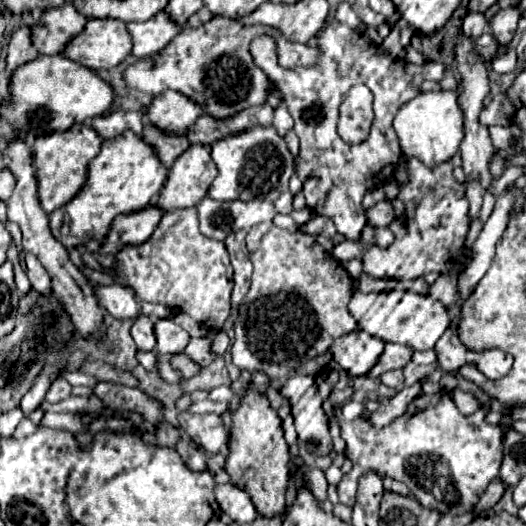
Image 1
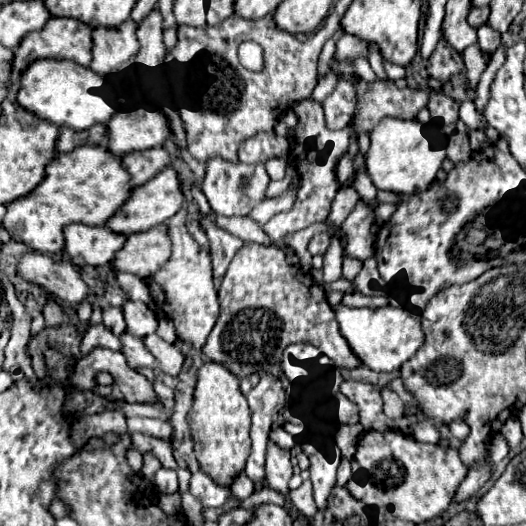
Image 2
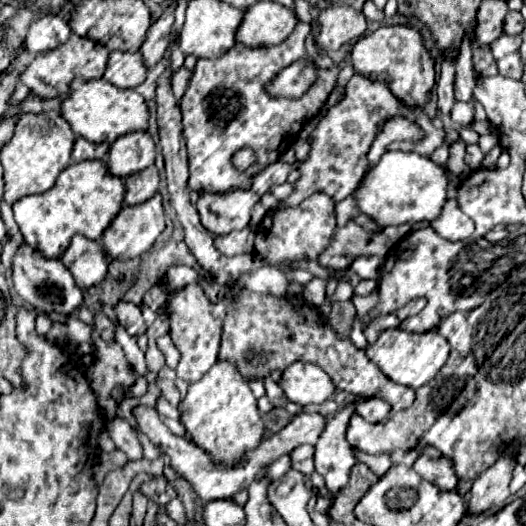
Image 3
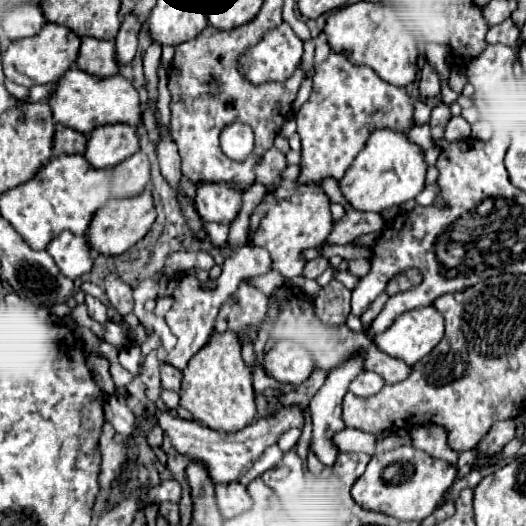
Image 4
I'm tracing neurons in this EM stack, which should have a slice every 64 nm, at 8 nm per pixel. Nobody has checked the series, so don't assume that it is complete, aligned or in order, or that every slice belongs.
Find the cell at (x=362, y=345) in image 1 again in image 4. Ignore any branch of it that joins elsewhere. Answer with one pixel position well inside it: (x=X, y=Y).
(x=290, y=363)

